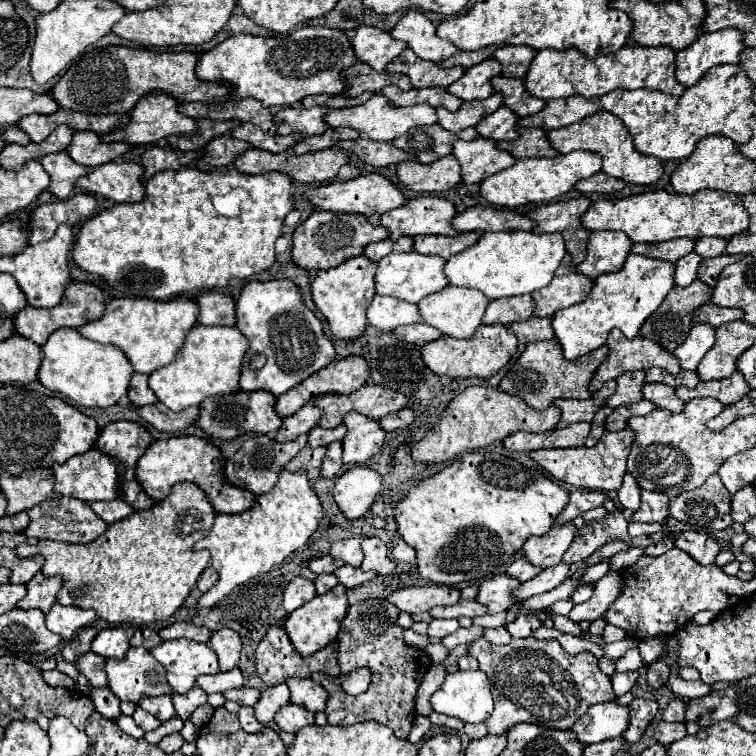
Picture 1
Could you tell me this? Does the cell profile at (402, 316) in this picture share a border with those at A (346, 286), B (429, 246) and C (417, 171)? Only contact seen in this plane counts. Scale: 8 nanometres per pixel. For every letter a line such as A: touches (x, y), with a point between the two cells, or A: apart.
A: touches (367, 307)
B: apart
C: apart

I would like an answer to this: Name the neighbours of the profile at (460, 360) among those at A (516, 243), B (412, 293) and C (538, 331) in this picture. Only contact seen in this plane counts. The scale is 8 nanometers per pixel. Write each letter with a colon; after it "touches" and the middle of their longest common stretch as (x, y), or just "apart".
A: apart
B: apart
C: touches (513, 333)

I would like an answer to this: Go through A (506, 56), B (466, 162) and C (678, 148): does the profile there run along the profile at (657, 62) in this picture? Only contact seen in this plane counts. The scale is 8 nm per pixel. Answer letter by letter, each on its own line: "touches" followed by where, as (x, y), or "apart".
A: touches (529, 64)
B: apart
C: touches (645, 88)

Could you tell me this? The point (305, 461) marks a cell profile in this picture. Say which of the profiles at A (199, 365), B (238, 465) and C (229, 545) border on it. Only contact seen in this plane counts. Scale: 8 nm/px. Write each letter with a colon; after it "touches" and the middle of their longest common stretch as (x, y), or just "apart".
A: apart
B: touches (294, 456)
C: touches (299, 469)

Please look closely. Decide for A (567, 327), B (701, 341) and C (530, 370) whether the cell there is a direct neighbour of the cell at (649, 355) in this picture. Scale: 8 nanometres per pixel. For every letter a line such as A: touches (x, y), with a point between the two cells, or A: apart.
A: touches (621, 332)
B: touches (677, 360)
C: touches (597, 368)

